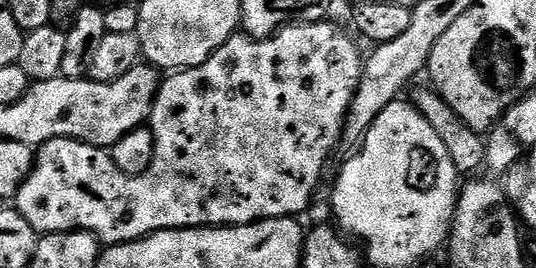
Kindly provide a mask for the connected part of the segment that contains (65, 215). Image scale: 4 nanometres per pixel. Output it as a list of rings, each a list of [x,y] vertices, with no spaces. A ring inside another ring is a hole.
[[[323,20],[321,22],[300,22],[283,26],[277,34],[269,38],[252,38],[245,32],[235,32],[223,46],[221,46],[215,54],[204,64],[194,66],[191,70],[180,70],[169,75],[170,78],[161,83],[158,87],[158,97],[154,99],[154,111],[150,113],[148,125],[154,134],[154,159],[149,168],[142,174],[135,174],[133,176],[120,172],[120,168],[116,168],[113,157],[103,147],[93,146],[87,142],[77,142],[74,138],[57,138],[51,142],[46,142],[43,146],[37,147],[36,161],[32,172],[28,176],[28,180],[24,180],[24,184],[20,188],[18,197],[16,199],[16,209],[18,213],[24,216],[24,220],[28,220],[28,224],[32,224],[32,228],[40,236],[47,234],[58,233],[72,233],[74,231],[86,231],[94,234],[102,244],[106,246],[118,246],[121,242],[135,242],[137,238],[147,238],[150,234],[155,234],[161,230],[189,230],[191,228],[201,228],[203,226],[247,226],[249,222],[260,222],[264,219],[283,218],[301,215],[310,204],[321,180],[322,174],[326,168],[326,164],[334,150],[334,146],[338,140],[341,141],[345,131],[346,115],[350,112],[350,104],[354,99],[354,94],[358,91],[358,85],[362,79],[362,69],[364,67],[364,54],[358,51],[358,46],[341,30],[338,26],[333,26],[330,20]]]

